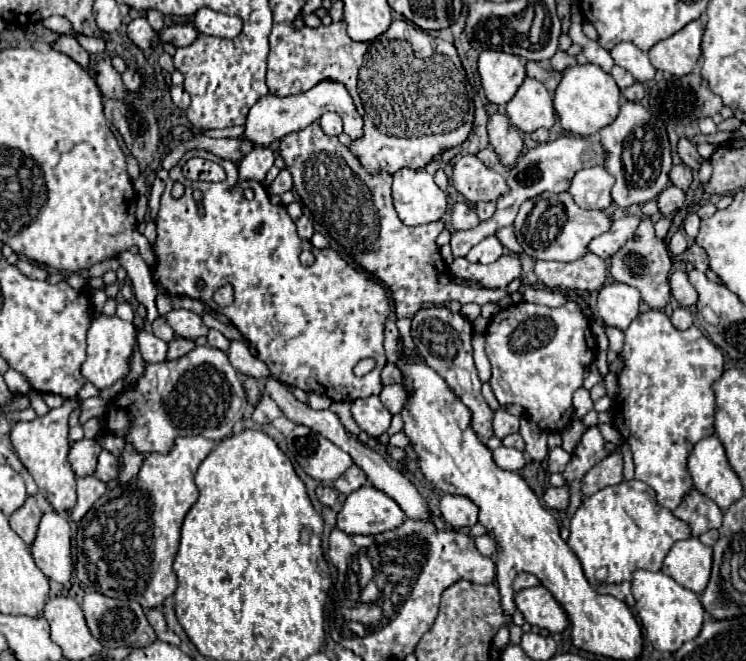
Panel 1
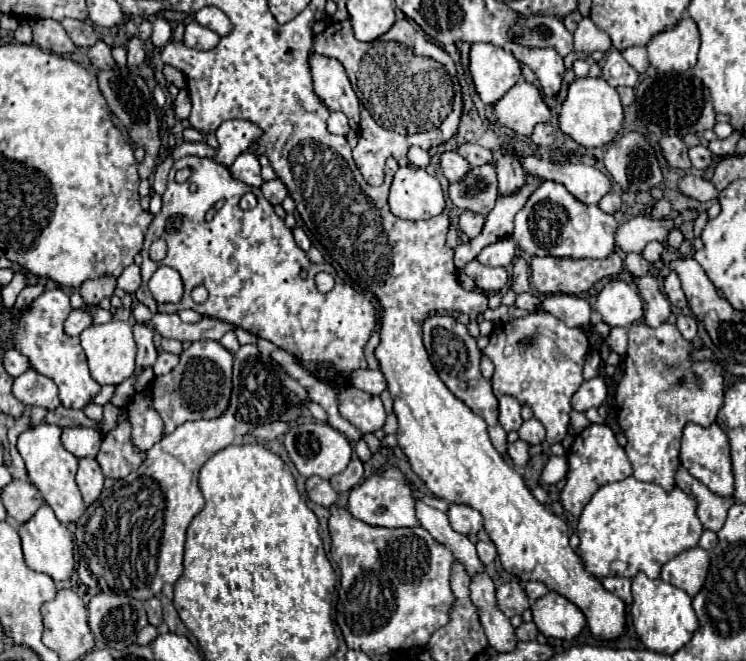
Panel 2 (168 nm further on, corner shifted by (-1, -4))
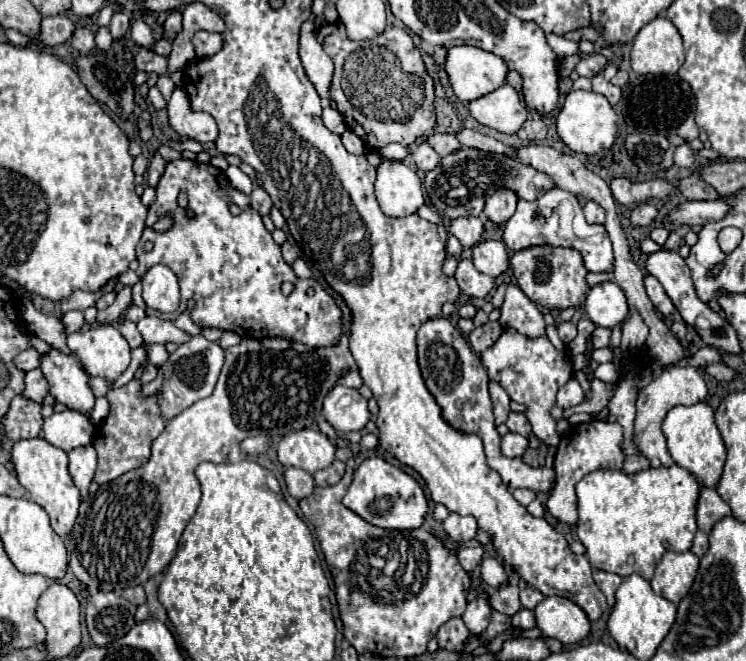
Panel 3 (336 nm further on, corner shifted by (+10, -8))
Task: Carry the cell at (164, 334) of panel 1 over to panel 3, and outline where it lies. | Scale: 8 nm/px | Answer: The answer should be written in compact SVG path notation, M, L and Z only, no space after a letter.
M153 344L151 350L149 350L149 362L155 364L155 366L163 364L163 362L167 360L167 356L169 356L169 354L167 354L167 350L165 350L163 344Z

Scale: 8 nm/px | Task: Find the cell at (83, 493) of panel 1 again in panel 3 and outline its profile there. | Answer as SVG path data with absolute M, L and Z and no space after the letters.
M91 444L85 448L73 448L69 452L69 474L83 496L89 490L95 468L97 468L97 452Z

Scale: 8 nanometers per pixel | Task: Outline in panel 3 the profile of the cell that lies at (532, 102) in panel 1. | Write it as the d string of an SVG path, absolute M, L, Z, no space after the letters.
M509 84L469 102L469 112L479 124L505 134L515 134L529 116L521 96Z

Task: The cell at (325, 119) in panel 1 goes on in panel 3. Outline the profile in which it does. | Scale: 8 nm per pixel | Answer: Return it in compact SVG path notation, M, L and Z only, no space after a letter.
M329 106L323 108L323 124L335 134L343 134L347 130L347 124L345 124L343 116L335 108L329 108Z

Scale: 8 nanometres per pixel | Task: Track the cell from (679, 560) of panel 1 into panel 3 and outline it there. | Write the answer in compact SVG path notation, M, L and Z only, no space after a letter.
M667 552L657 564L655 576L651 578L651 588L657 596L679 604L679 600L689 592L699 568L699 558L693 552Z

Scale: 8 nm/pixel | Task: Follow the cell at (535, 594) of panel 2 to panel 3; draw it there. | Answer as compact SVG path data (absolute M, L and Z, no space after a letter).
M523 588L521 590L521 604L523 604L523 608L529 608L529 610L533 610L541 600L545 600L545 596L539 592L539 590L535 590L535 588Z

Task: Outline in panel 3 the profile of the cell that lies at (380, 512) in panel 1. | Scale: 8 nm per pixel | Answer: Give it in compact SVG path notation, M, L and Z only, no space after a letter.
M367 458L355 470L353 482L343 498L343 504L359 514L363 520L379 526L379 528L393 528L393 530L413 530L421 528L425 516L429 512L429 504L425 498L423 488L417 484L401 468L385 462L383 458Z

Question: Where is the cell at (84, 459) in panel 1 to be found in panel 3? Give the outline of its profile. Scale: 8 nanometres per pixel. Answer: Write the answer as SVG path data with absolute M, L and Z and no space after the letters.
M77 410L55 412L53 416L45 418L43 424L43 438L65 452L91 444L93 432L95 428L89 418Z

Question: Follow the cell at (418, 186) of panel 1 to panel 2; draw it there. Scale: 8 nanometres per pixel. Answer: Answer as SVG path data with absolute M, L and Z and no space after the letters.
M398 168L390 186L390 212L402 220L428 220L446 206L440 182L422 168Z

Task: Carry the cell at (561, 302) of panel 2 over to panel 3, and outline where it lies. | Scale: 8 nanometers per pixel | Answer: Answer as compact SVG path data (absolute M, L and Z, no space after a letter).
M563 322L557 332L559 332L559 338L561 338L565 344L569 344L569 342L577 336L577 328L575 328L571 322Z

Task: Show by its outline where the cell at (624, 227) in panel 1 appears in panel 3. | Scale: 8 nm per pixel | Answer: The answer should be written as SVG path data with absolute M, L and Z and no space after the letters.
M725 200L713 202L685 202L669 214L669 222L687 224L687 226L703 226L709 222L723 220L729 214L729 204Z

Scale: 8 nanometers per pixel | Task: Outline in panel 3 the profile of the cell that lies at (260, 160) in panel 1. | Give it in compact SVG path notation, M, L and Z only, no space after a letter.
M229 166L229 168L225 170L225 174L227 174L231 186L235 186L237 190L241 190L241 192L247 194L247 196L251 194L251 190L253 190L253 180L251 180L245 172L241 172L237 166Z

